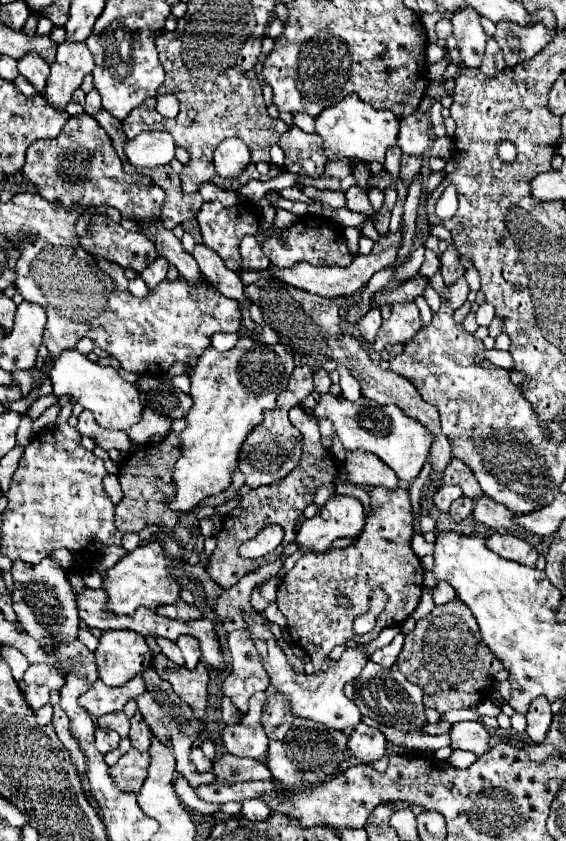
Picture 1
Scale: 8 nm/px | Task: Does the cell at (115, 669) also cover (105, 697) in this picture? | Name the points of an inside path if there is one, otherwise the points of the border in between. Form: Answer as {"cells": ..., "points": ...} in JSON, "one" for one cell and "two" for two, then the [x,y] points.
{"cells":"two","points":[[99,679],[106,686],[115,688],[123,686],[137,675],[142,675]]}

